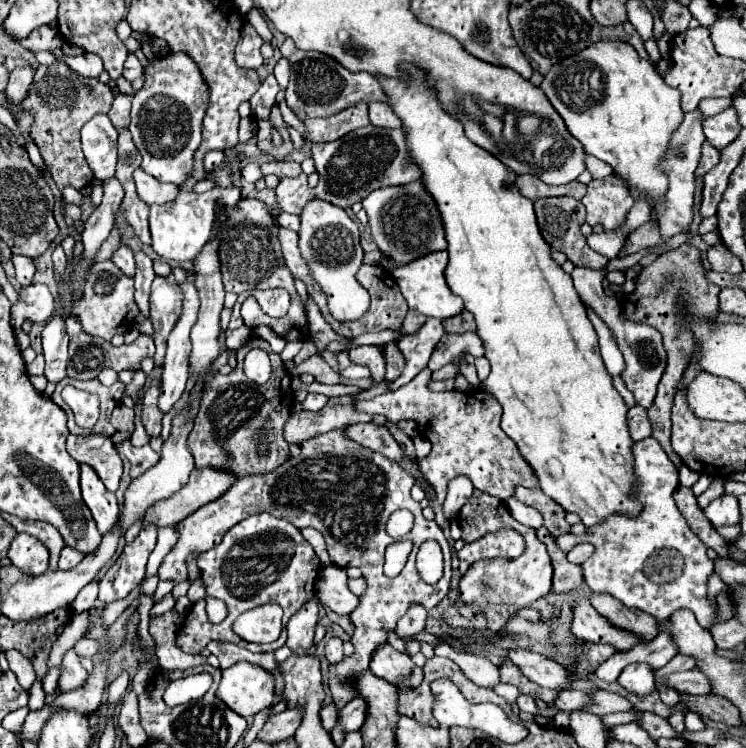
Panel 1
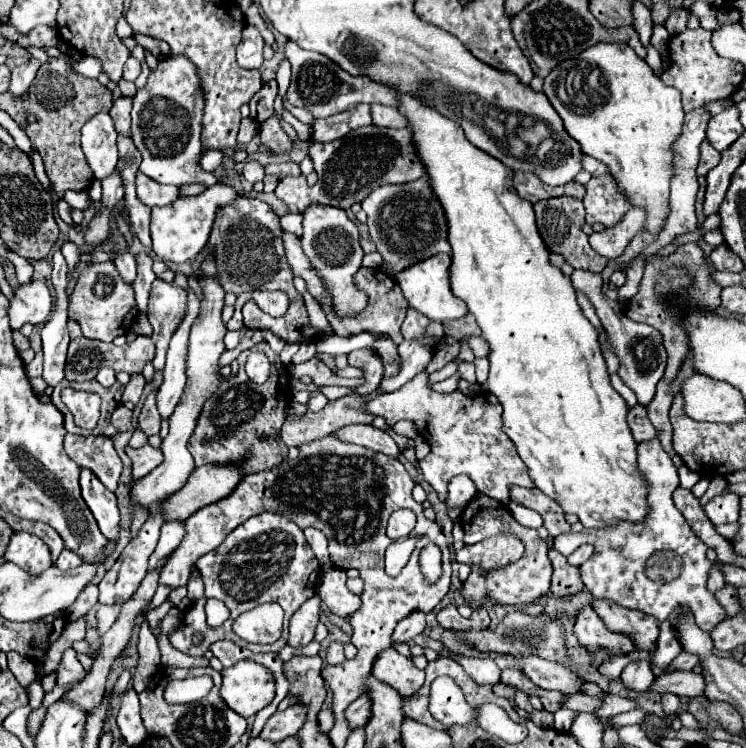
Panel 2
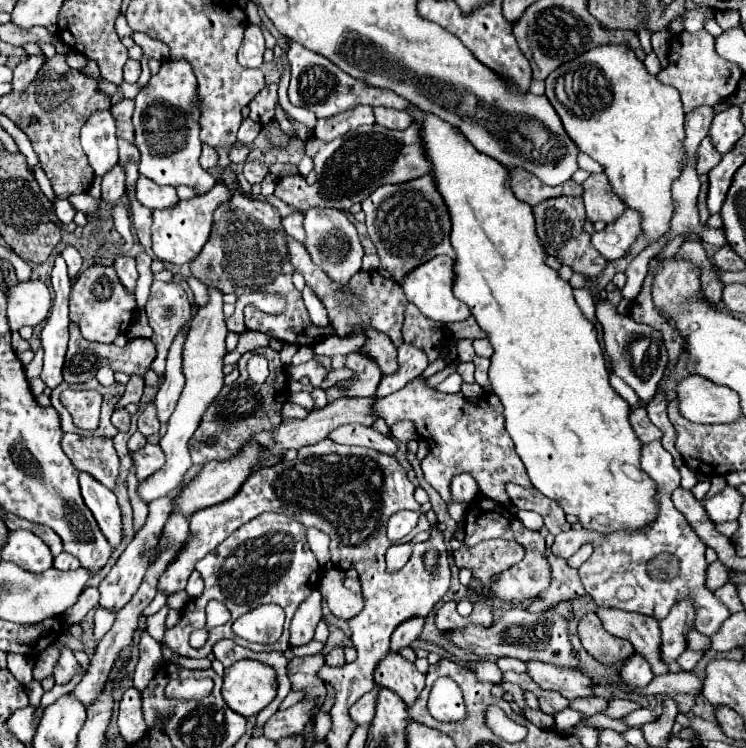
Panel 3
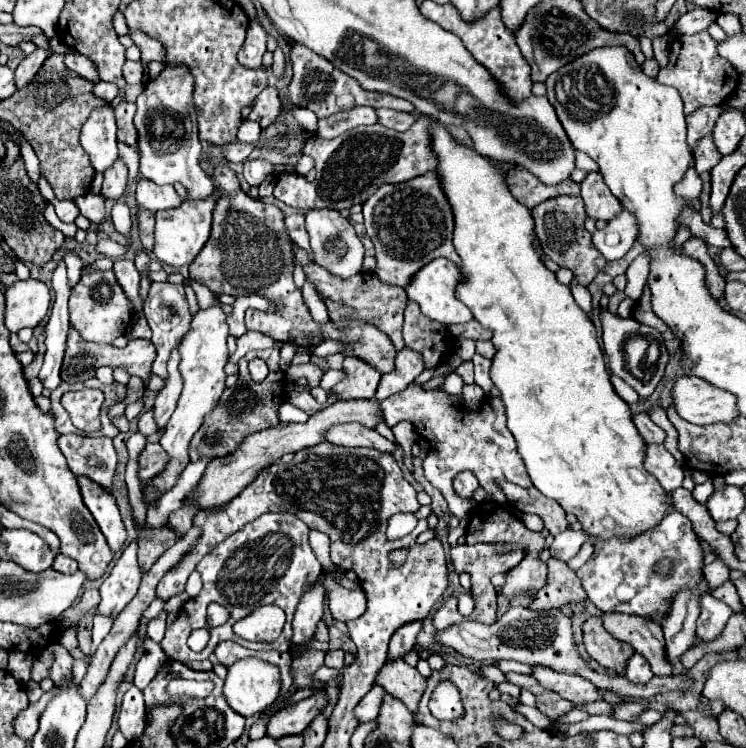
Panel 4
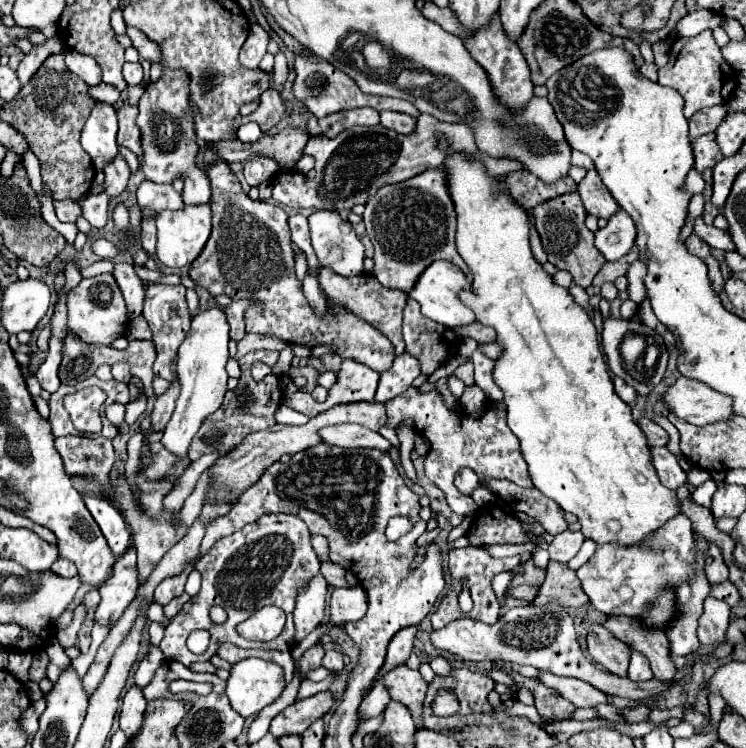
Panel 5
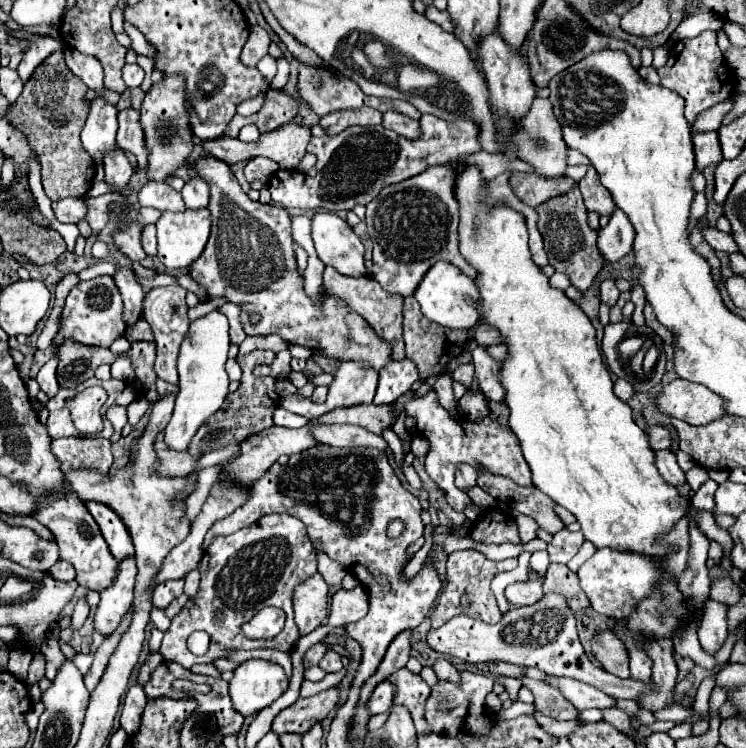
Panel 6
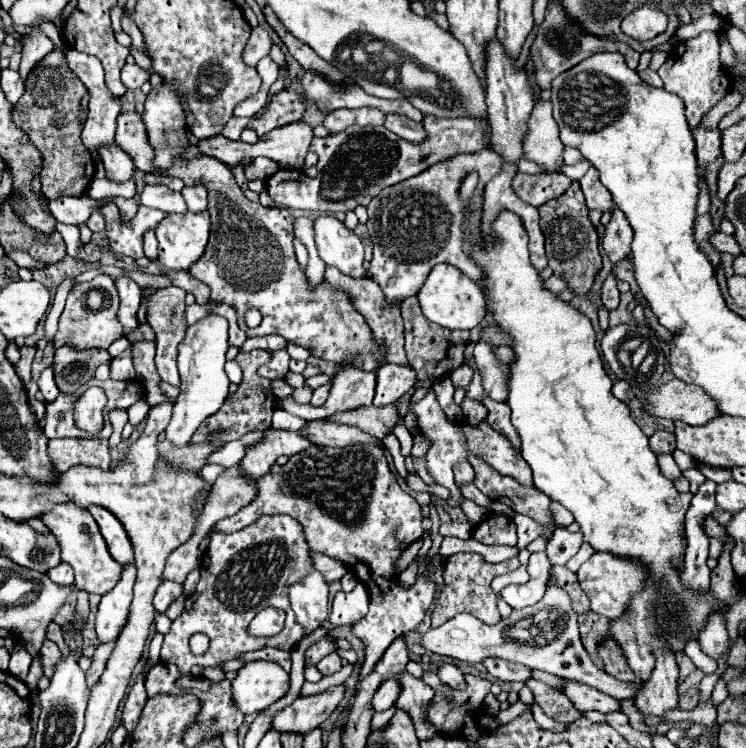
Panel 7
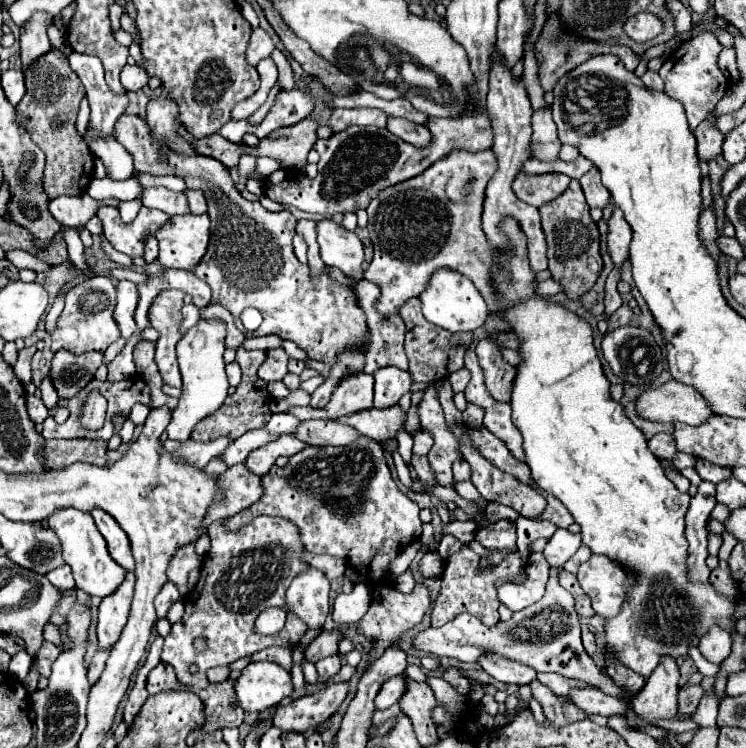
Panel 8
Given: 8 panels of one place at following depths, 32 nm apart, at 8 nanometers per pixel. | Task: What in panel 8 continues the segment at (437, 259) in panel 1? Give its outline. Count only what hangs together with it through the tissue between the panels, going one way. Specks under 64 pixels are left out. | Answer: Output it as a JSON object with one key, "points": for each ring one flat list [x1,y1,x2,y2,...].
{"points":[[452,268,436,270,430,276,428,288,418,298,422,302,422,312,426,320,450,332,472,332,474,328,482,326,488,316,488,306,484,304,484,298,480,296,480,292,476,292,476,286,472,284,472,280,468,280,466,276,462,276]]}

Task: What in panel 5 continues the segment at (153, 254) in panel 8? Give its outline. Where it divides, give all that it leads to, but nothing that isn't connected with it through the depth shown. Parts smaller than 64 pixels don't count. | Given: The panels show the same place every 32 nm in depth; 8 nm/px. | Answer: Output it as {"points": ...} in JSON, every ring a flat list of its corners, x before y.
{"points":[[142,216,142,226,140,226,140,240,142,240,142,248,148,254,154,254,154,246,156,246,156,226,152,220,144,220]]}

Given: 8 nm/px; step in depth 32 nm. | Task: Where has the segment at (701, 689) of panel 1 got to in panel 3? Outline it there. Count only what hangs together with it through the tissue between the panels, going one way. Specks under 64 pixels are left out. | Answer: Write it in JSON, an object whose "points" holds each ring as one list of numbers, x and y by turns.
{"points":[[668,672,662,676,654,676,654,680,642,688,642,690,632,690,622,684,624,690,628,692,638,692,638,694,700,694,702,692,702,680,694,672]]}

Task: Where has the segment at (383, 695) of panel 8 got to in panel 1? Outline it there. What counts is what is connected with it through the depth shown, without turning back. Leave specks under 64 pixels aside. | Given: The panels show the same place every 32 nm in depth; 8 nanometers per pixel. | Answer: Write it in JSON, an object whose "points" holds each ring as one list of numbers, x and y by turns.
{"points":[[356,698,356,700,350,700,338,714,338,720,336,724,340,724,340,728,344,728,344,732,354,732,362,726,364,722,364,712,366,712,366,704,364,700]]}

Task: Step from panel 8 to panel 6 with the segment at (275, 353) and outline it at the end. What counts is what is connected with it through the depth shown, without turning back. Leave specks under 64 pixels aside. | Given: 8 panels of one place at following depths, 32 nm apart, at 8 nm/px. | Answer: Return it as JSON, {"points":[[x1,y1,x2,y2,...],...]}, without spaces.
{"points":[[288,348,282,350,282,352,278,352,278,354,276,354,276,360,272,362,268,374,274,376,274,378,286,378,286,376,292,372,290,360,292,360,292,356,290,356,290,350,288,350]]}

